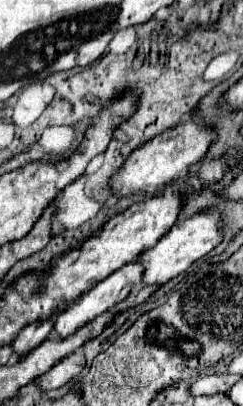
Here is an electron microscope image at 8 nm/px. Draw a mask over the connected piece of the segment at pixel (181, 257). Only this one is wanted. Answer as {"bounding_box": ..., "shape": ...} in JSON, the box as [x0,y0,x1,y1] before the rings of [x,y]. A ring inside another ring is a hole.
{"bounding_box":[138,211,222,289],"shape":[[[206,211],[190,219],[182,219],[154,247],[142,251],[138,255],[138,261],[144,267],[144,273],[142,273],[142,283],[138,285],[138,289],[148,287],[148,285],[162,285],[170,281],[172,277],[184,273],[196,259],[210,253],[222,241],[222,233],[218,231],[218,221],[220,217],[216,211]]]}

